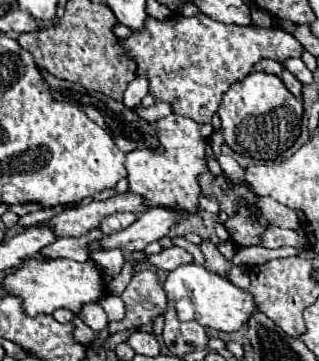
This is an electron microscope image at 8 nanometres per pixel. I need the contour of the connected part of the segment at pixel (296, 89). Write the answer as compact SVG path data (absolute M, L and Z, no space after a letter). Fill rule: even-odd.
M284 69L282 71L282 75L280 75L280 79L284 81L284 85L286 85L286 89L294 95L294 97L298 97L300 99L300 95L302 95L302 83L288 71L288 69Z

